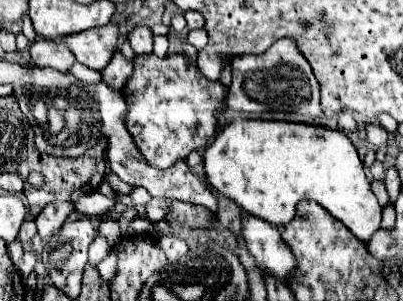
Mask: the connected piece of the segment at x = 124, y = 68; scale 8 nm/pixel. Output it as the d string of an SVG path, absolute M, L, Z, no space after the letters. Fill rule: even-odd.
M116 53L112 57L112 61L108 63L108 67L102 71L102 79L104 83L108 83L114 89L122 89L126 85L126 81L132 75L132 63L126 61L122 57L122 53Z

